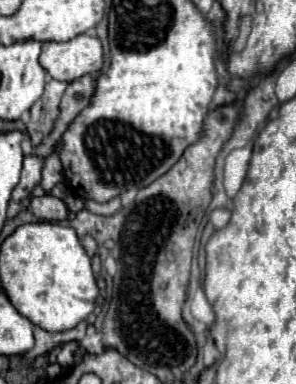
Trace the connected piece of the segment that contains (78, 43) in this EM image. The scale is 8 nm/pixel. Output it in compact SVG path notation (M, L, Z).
M78 35L70 41L46 41L40 55L42 67L58 81L72 83L96 73L104 65L104 49L98 37Z

